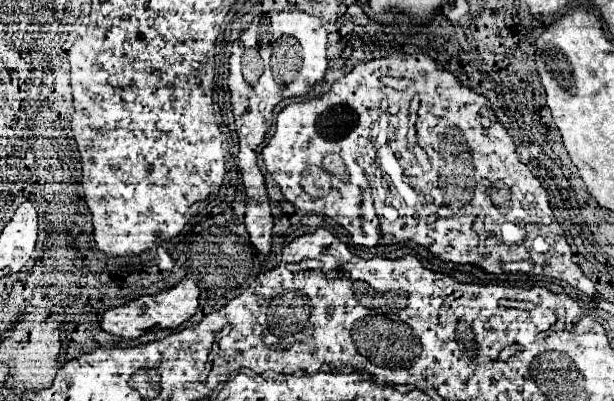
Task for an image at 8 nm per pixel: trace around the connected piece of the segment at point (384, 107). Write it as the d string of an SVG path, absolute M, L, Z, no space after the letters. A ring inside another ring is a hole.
M394 50L386 58L374 58L374 60L356 62L356 66L352 68L352 72L348 72L344 78L336 80L326 94L282 108L278 112L278 116L276 116L274 134L268 140L268 144L262 148L261 155L264 158L266 170L272 174L274 182L278 182L278 186L280 186L280 190L282 190L282 194L284 194L284 198L288 202L292 202L296 208L300 208L300 210L304 210L308 214L326 214L326 216L332 216L340 226L344 226L350 232L350 236L354 238L354 244L362 244L366 248L372 248L376 244L396 244L396 242L402 242L402 240L412 240L416 244L426 246L440 260L456 262L456 264L466 264L466 262L478 264L486 272L494 272L494 274L500 274L502 272L502 264L506 264L506 262L512 262L512 260L530 260L534 264L534 270L532 270L534 274L546 276L546 278L564 280L564 282L572 284L574 288L578 288L580 292L584 292L588 296L594 296L596 294L594 282L590 278L586 278L582 274L582 270L572 262L570 244L566 242L566 236L564 236L562 226L558 222L554 222L554 214L552 214L550 200L548 200L548 194L546 194L544 186L528 170L528 166L524 162L520 162L520 158L516 154L514 138L508 134L508 130L504 128L504 124L496 118L496 114L494 114L492 104L488 102L488 98L482 96L482 94L476 94L472 88L464 86L456 78L454 72L450 72L448 68L436 64L426 54L404 54L404 52ZM414 94L418 96L418 110L416 110L414 128L408 130L410 128L410 112L408 112L408 106L410 106ZM406 138L408 138L408 150L410 150L408 156L410 156L410 160L416 160L416 164L422 166L422 168L418 168L416 164L412 164L410 160L406 160Z

